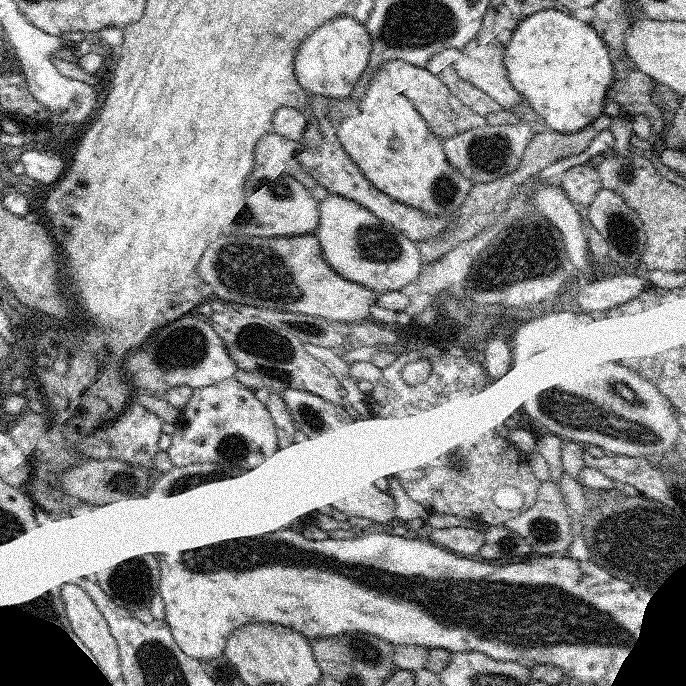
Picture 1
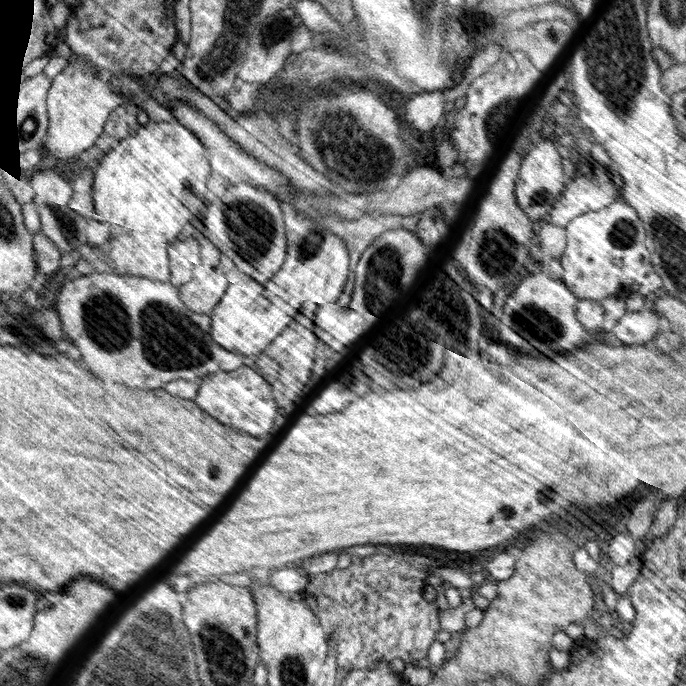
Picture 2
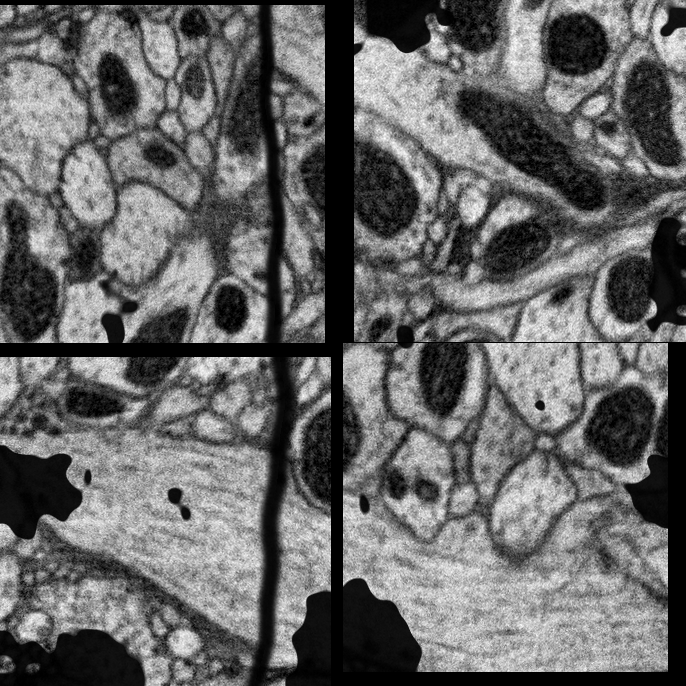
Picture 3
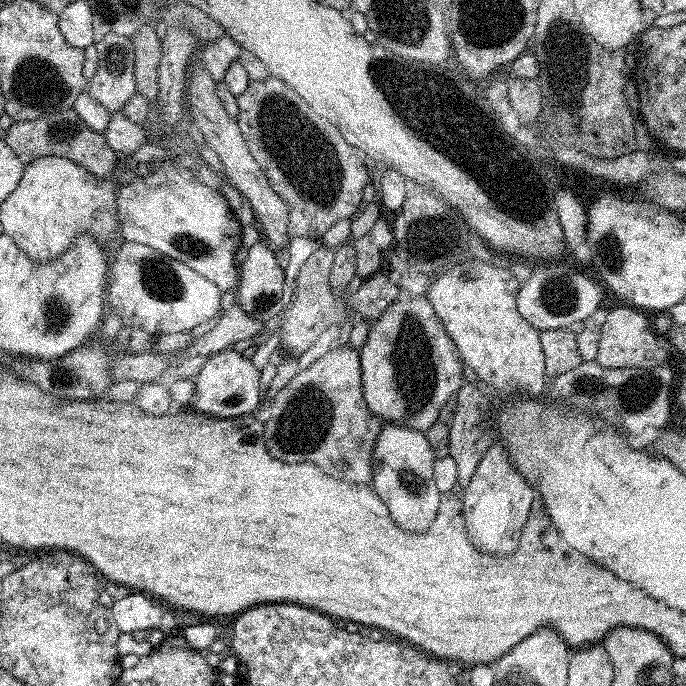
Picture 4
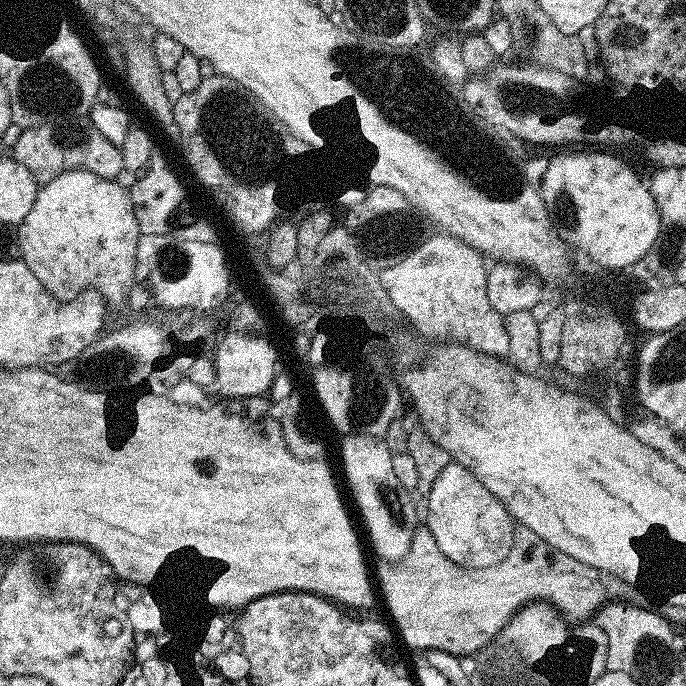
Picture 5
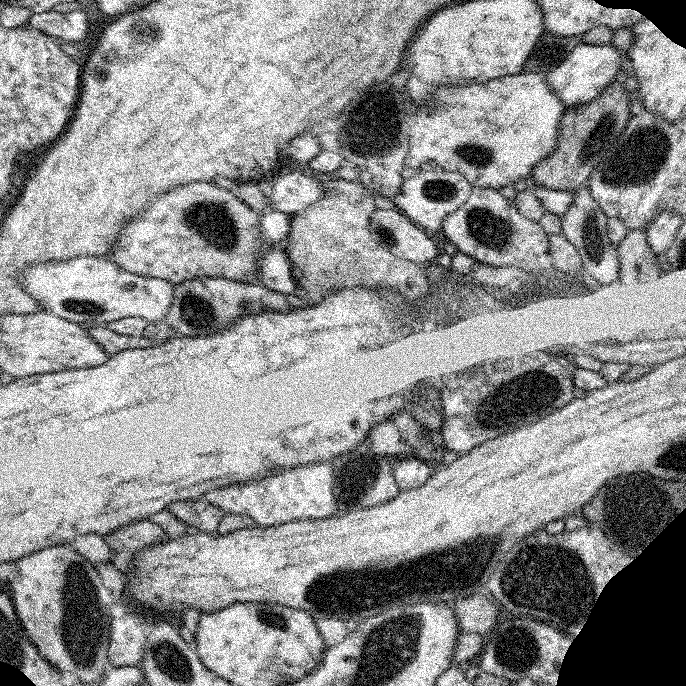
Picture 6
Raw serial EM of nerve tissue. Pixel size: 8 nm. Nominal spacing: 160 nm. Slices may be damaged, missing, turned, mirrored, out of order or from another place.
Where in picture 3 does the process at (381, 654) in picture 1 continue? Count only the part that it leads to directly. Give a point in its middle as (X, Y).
(154, 158)

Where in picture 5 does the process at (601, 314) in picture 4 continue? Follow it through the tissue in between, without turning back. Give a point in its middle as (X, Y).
(551, 328)

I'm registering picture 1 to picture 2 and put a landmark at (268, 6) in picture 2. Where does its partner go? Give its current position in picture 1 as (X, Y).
(649, 250)

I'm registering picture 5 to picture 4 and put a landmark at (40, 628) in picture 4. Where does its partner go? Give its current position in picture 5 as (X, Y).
(40, 623)

